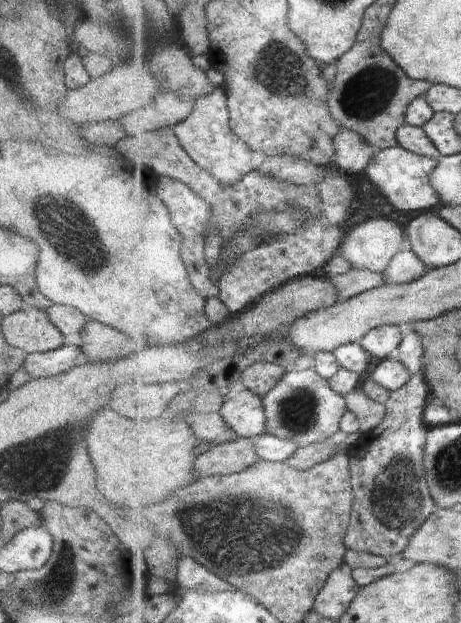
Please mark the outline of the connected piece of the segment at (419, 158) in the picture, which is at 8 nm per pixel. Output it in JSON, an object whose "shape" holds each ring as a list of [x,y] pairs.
{"shape":[[[400,145],[379,150],[366,173],[371,183],[381,191],[389,203],[402,211],[418,213],[418,211],[439,210],[443,205],[439,191],[436,191],[431,182],[438,167],[437,159],[414,153]]]}

